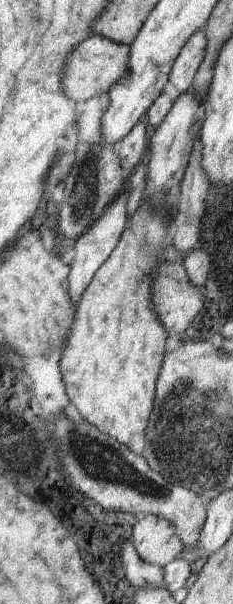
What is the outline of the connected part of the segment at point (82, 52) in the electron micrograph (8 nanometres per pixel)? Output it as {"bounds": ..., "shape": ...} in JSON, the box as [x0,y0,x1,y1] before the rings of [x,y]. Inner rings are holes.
{"bounds":[62,37,129,105],"shape":[[[88,37],[80,45],[74,47],[74,51],[66,59],[66,73],[62,75],[64,93],[72,101],[79,105],[90,100],[90,97],[97,97],[100,93],[107,93],[110,85],[114,85],[122,76],[126,68],[126,61],[129,60],[129,49],[126,45],[118,45],[104,37]]]}

